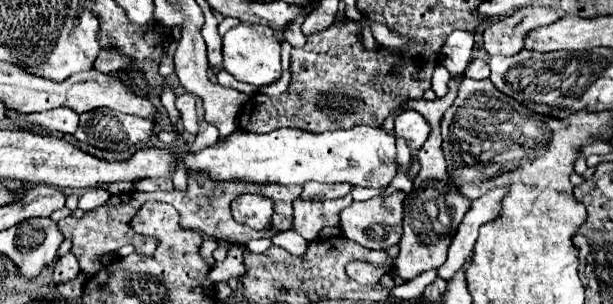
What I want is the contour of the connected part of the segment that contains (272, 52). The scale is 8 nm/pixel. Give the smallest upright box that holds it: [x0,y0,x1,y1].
[222,23,282,87]

